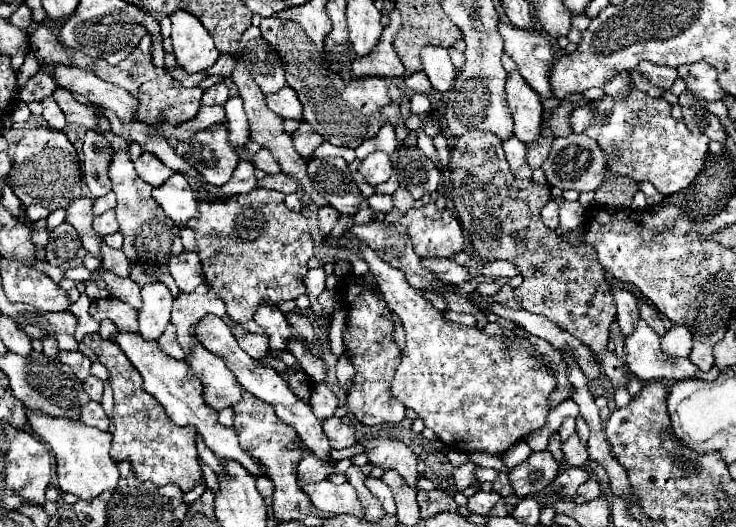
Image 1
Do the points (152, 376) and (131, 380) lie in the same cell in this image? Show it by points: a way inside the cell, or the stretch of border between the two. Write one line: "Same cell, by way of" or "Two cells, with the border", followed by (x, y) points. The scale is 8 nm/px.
Two cells, with the border (116, 344), (122, 349), (127, 359), (131, 361), (133, 367), (141, 374), (143, 389), (155, 397), (167, 413)

